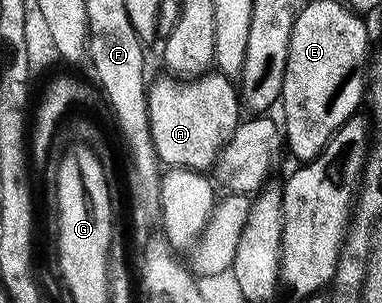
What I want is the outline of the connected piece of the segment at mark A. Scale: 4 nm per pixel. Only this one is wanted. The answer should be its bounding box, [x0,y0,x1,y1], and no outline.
[147,72,241,172]

